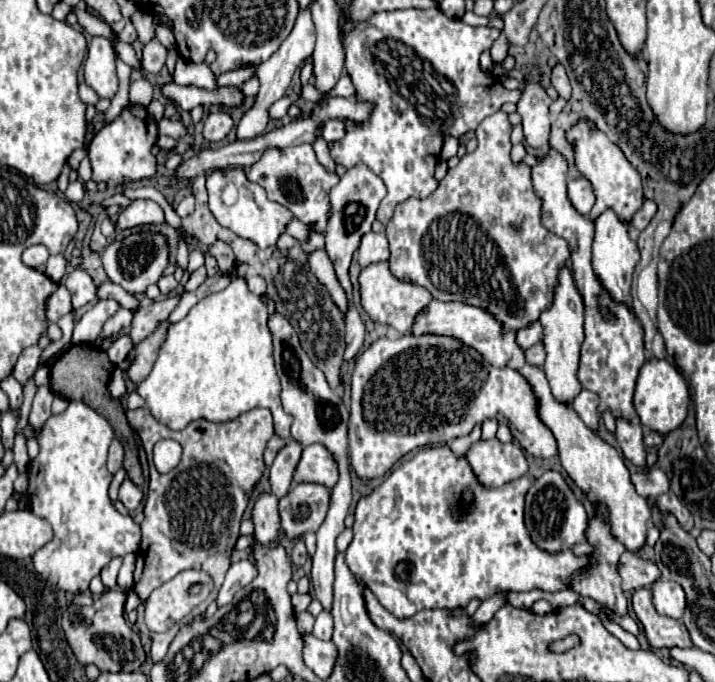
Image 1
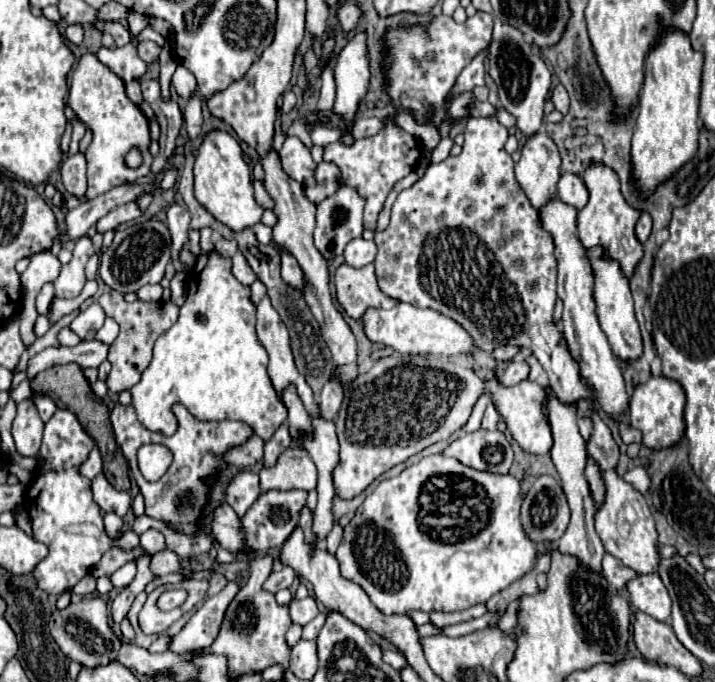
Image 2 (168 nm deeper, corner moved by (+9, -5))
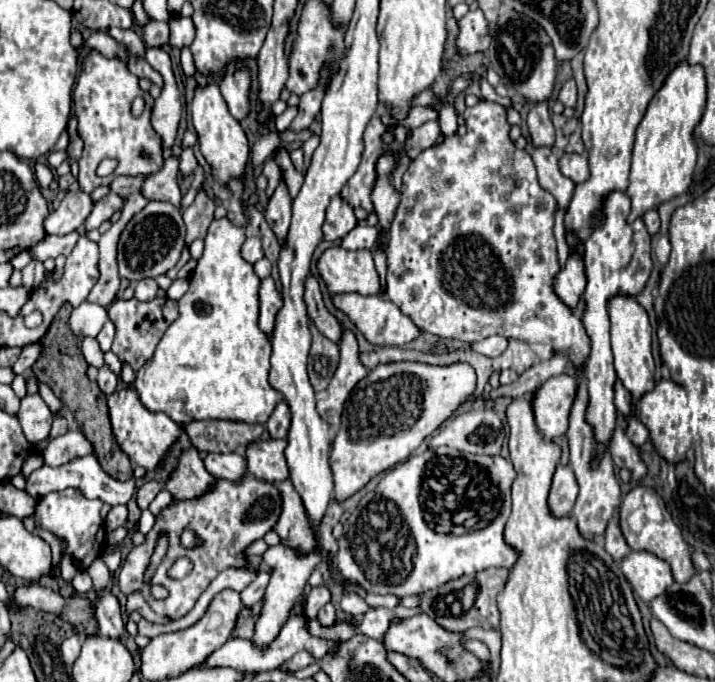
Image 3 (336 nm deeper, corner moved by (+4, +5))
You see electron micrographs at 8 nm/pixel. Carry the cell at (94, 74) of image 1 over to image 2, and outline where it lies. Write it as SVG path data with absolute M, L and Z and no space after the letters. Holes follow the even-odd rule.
M91 52L83 54L77 62L77 68L71 76L71 90L69 90L69 104L77 114L77 104L83 104L83 122L91 128L93 140L85 152L87 158L87 198L95 198L115 186L135 182L147 174L151 174L153 156L149 154L149 122L145 114L135 106L123 88L123 80L113 74L107 66L99 62L99 58ZM133 150L141 150L143 164L139 168L125 166L125 156Z

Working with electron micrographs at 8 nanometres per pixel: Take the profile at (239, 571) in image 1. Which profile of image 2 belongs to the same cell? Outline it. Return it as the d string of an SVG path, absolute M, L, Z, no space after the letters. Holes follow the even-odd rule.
M227 582L227 586L205 600L205 604L191 616L191 620L183 626L183 630L173 638L171 652L183 654L193 648L205 648L209 646L219 632L223 614L229 606L229 602L235 598L239 586L237 582Z

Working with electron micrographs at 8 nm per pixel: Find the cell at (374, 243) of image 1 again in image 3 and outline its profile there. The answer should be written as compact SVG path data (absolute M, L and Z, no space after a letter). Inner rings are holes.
M356 226L342 238L342 248L346 250L372 250L378 240L378 230L374 226Z

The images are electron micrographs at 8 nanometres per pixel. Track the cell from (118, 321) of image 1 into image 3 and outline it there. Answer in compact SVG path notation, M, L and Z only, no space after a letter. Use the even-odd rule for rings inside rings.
M108 320L108 322L104 324L104 328L100 330L100 334L96 336L96 340L98 340L102 352L108 352L108 350L110 350L112 340L114 340L114 334L116 334L116 328L114 328L114 324Z

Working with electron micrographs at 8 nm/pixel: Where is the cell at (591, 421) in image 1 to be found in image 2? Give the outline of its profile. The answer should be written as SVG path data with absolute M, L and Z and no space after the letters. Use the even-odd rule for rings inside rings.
M595 416L595 428L591 432L591 440L587 442L587 454L599 464L601 470L615 468L619 460L619 448L613 442L611 430L599 416Z

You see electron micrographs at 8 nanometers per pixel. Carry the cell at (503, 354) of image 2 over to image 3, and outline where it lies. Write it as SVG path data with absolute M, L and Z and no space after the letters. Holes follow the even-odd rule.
M490 336L472 346L474 352L484 354L484 356L500 356L508 346L508 340L504 336Z

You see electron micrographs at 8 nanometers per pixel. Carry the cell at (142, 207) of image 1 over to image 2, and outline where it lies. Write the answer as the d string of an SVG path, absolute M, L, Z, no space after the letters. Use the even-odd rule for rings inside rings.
M129 202L129 204L123 204L115 210L111 210L107 216L103 216L99 222L97 222L97 230L101 234L105 234L107 230L115 230L119 224L125 224L125 222L131 222L135 218L143 216L141 208L135 204L135 202Z

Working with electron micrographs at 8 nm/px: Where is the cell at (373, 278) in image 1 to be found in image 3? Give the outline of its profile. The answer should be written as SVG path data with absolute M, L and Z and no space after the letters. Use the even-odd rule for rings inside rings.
M332 246L318 258L318 272L332 294L380 294L378 274L370 250L344 250Z

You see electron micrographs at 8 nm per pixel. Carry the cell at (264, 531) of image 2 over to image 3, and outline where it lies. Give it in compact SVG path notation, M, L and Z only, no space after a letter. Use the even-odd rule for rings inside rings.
M244 474L244 478L240 478L240 482L228 482L228 480L220 478L200 498L192 498L192 500L174 500L172 498L172 502L166 508L162 508L160 514L156 516L156 524L146 534L146 542L140 544L140 546L134 546L130 550L130 554L126 556L126 560L122 562L120 576L118 576L120 590L126 596L132 594L132 592L140 592L156 614L170 616L172 620L182 618L184 614L188 614L192 610L192 606L196 604L200 594L208 588L208 584L222 570L244 568L246 566L244 550L252 542L260 540L268 530L274 528L274 524L278 522L278 516L280 516L280 502L282 500L280 500L280 492L276 490L276 486L270 484L270 482L252 478L252 474ZM186 528L192 530L202 544L192 546L192 548L184 548L180 544L180 534ZM162 530L166 530L168 536L170 536L170 548L168 548L164 560L160 562L160 566L156 568L154 584L164 586L168 590L168 596L164 600L154 600L148 586L142 582L142 576L146 572L146 566L148 566L150 558L152 558L158 532L162 532ZM180 556L188 556L194 562L194 568L186 578L178 580L176 584L170 584L170 578L168 578L166 570Z

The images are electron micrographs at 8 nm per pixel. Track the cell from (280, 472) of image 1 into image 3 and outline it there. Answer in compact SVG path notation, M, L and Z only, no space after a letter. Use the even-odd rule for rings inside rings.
M284 400L276 406L272 416L268 418L266 428L268 428L272 438L286 438L288 436L288 430L290 430L290 410L288 410L288 404Z

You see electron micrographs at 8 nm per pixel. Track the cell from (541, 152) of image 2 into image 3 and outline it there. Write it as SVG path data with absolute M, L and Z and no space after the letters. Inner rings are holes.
M548 102L532 104L526 122L536 146L554 146L554 126L550 122Z

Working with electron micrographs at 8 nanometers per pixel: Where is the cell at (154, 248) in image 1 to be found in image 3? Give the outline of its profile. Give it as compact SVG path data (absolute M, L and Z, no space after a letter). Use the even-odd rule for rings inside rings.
M150 200L142 212L138 212L124 228L118 242L118 266L120 276L130 282L138 282L144 278L156 278L170 268L176 266L184 248L186 226L182 220L182 212L170 202Z

